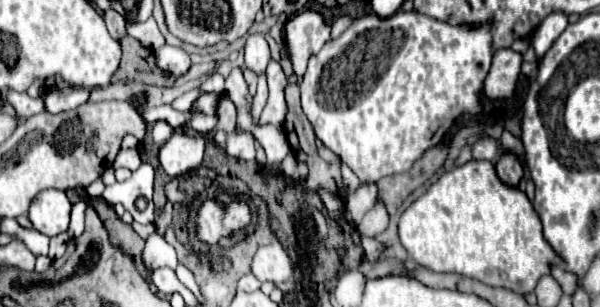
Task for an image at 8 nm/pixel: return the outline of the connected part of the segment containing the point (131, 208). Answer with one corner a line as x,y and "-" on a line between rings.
142,164
138,170
132,172
132,176
124,182
116,182
108,188
104,188
102,198
108,204
120,202
136,222
150,224
154,222
154,204
152,204
152,192
154,192
154,168
150,164

